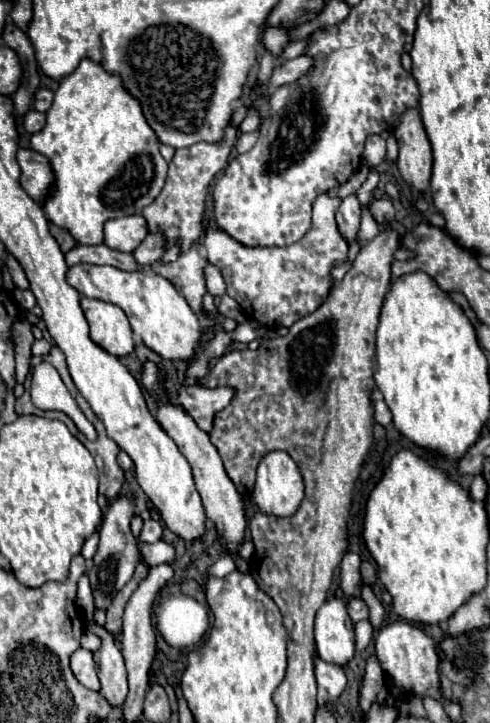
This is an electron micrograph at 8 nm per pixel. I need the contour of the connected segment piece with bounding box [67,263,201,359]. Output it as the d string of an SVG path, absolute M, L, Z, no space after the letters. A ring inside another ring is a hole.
M79 263L69 269L67 281L81 295L113 303L125 311L133 323L133 331L141 335L143 343L165 359L189 359L201 339L201 325L197 315L187 305L185 297L173 287L173 283L157 273L129 273L115 267L91 267Z

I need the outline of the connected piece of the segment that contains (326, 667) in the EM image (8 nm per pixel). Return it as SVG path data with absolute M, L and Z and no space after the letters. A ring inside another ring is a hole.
M319 657L315 659L315 675L317 675L317 685L319 685L319 693L317 693L319 705L329 703L331 699L337 699L337 695L341 695L343 689L347 687L347 677L343 673L343 667L325 663Z

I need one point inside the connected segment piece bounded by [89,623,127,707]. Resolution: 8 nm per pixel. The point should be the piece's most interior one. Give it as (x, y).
(110, 666)

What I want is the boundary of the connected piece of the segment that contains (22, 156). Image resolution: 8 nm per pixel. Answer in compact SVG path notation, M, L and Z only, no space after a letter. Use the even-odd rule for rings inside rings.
M19 149L17 161L21 167L21 187L27 191L31 199L43 205L55 183L49 159L33 149Z

